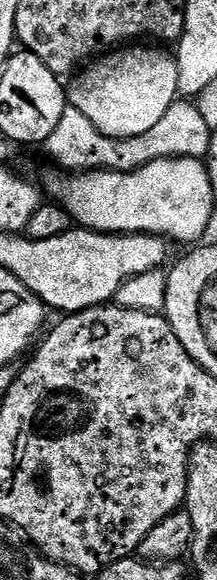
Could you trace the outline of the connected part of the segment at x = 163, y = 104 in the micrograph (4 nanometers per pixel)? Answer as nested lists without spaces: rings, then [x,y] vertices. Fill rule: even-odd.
[[[120,46],[93,59],[71,77],[72,85],[69,83],[66,88],[67,103],[82,110],[104,136],[125,140],[146,134],[146,130],[152,129],[178,98],[175,55],[160,48],[163,47]]]

